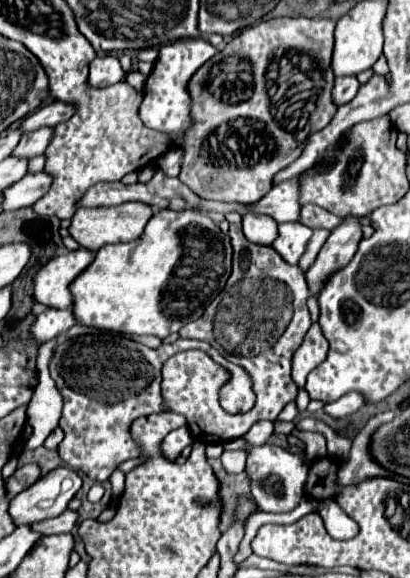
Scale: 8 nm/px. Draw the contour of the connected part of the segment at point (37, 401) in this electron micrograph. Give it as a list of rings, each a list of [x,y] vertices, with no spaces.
[[[57,338],[39,346],[37,356],[38,384],[35,386],[33,398],[27,404],[27,424],[33,428],[33,434],[25,442],[25,450],[35,450],[37,446],[41,446],[61,418],[61,404],[59,404],[61,394],[55,388],[55,382],[51,380],[49,372],[49,362],[56,344]]]

